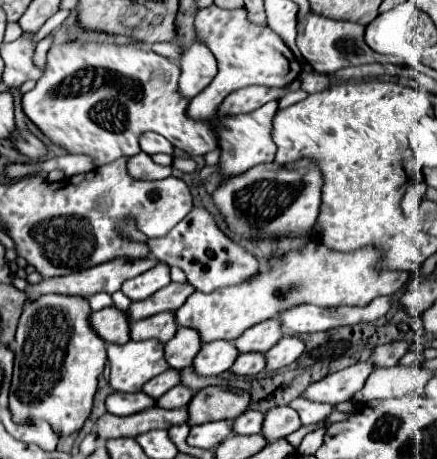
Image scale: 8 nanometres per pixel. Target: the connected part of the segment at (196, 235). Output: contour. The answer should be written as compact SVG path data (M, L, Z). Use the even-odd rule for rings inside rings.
M193 207L189 215L177 223L165 237L147 239L151 255L167 265L177 265L185 271L187 281L203 293L211 293L221 287L239 285L259 273L257 259L245 251L241 245L233 243L225 237L225 233L217 227L215 219L201 207Z

